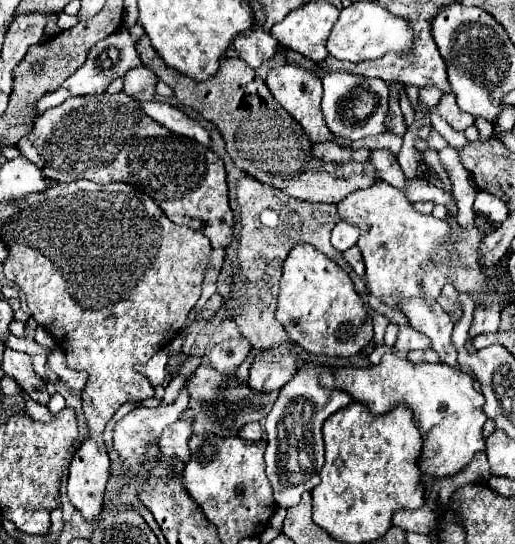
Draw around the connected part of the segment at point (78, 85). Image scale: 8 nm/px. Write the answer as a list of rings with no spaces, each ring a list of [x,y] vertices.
[[[124,28],[124,30],[118,30],[110,36],[106,36],[104,40],[100,40],[88,54],[86,62],[62,84],[62,88],[58,92],[52,92],[50,96],[44,96],[40,102],[38,102],[38,114],[42,114],[44,110],[52,108],[52,106],[58,106],[62,104],[66,98],[70,96],[86,96],[86,94],[102,94],[108,84],[116,78],[122,78],[130,68],[136,68],[140,66],[140,56],[134,48],[134,38],[130,36],[130,32]]]

